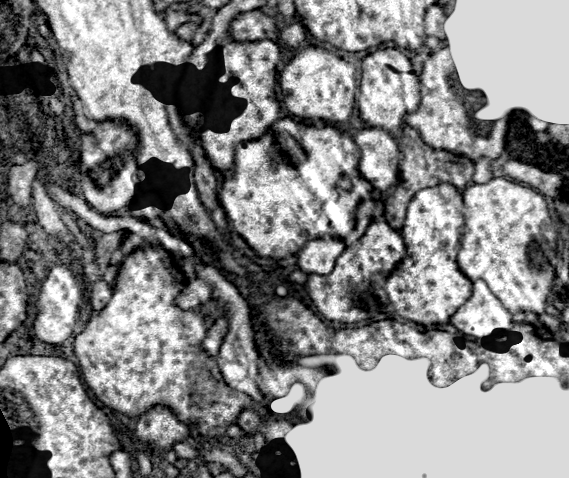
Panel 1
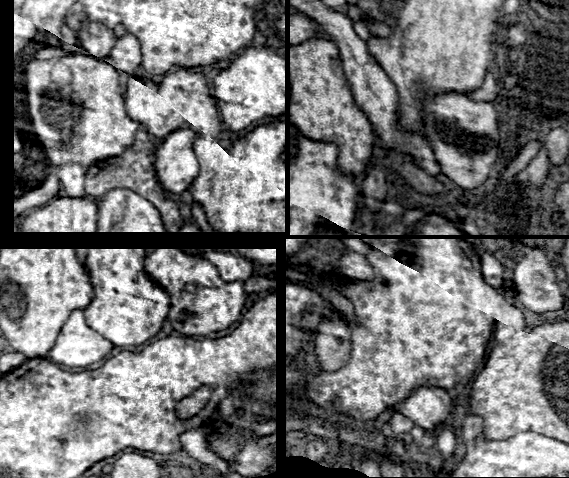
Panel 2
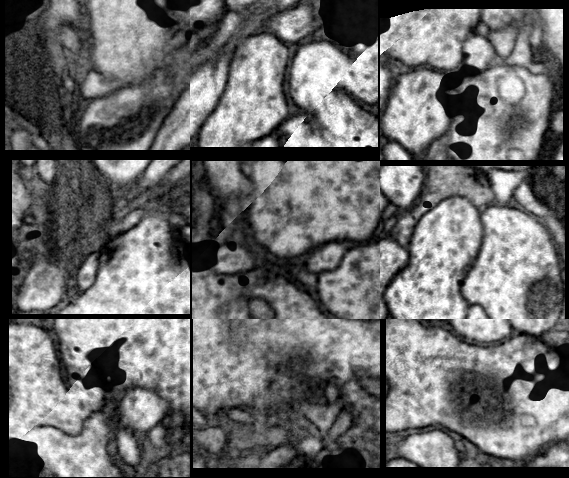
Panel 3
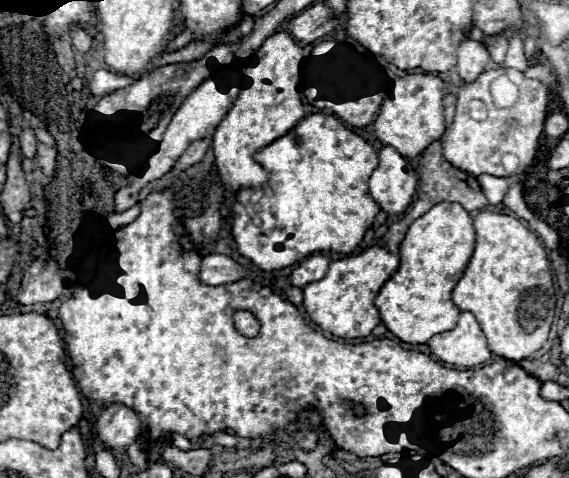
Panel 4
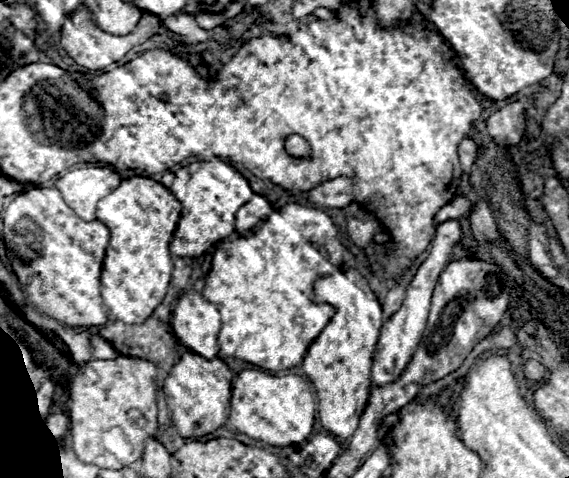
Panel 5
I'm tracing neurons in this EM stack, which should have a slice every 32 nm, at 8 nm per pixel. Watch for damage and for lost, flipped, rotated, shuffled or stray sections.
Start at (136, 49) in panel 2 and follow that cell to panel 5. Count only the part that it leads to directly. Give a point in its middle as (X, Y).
(155, 468)

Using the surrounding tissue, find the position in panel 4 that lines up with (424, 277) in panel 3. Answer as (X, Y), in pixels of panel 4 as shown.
(415, 283)

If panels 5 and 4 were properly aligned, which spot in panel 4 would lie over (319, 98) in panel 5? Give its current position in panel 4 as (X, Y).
(211, 364)

